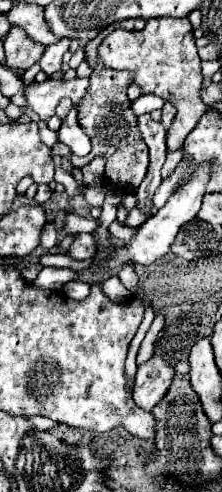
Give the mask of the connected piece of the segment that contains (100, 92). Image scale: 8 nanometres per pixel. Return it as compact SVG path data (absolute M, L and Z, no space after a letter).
M146 20L115 22L101 30L98 38L94 38L94 40L90 40L86 44L86 60L94 68L94 72L90 76L88 92L76 104L76 108L78 108L78 124L88 134L88 138L92 142L92 152L88 156L84 156L84 158L78 158L78 156L68 154L68 148L64 144L56 146L56 152L60 156L66 156L76 168L86 166L96 156L106 158L106 178L112 180L112 186L134 188L134 190L140 186L140 182L144 180L146 170L148 170L148 146L142 140L142 134L138 130L138 118L136 118L136 114L130 108L130 98L128 98L126 93L128 86L132 84L131 75L128 71L119 71L105 67L98 60L98 47L107 35L116 30L116 28L142 30L144 26L146 26Z

